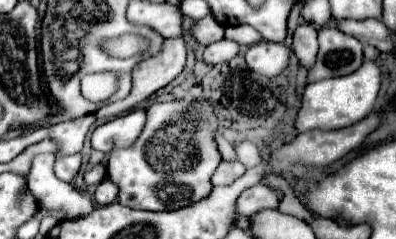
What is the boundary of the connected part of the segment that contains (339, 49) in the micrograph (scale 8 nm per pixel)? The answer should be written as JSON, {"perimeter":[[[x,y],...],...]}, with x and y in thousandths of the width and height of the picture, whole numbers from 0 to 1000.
{"perimeter":[[[813,117],[803,126],[808,218],[793,285],[778,301],[778,343],[803,343],[813,326],[889,310],[914,276],[914,184],[848,117]]]}

